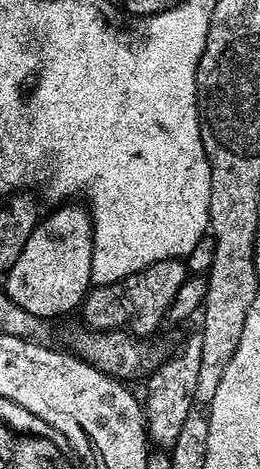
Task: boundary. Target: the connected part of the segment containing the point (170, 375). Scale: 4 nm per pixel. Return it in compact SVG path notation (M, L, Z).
M194 334L182 344L182 349L175 356L163 359L158 367L149 373L150 381L146 384L144 396L144 419L146 435L151 445L162 450L169 450L180 435L180 426L188 418L190 397L196 390L196 378L200 375L200 354L202 353L201 335Z

